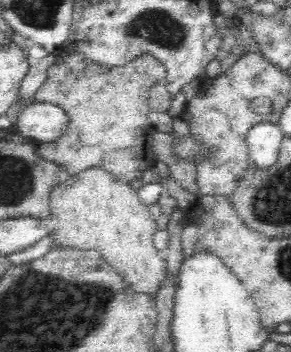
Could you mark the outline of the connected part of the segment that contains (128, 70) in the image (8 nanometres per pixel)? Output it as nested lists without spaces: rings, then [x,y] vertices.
[[[57,54],[54,64],[47,71],[44,84],[37,90],[35,101],[54,103],[65,108],[69,114],[67,131],[62,133],[53,143],[41,143],[31,139],[34,152],[48,162],[56,163],[65,171],[64,177],[79,175],[89,169],[103,168],[124,185],[131,186],[135,181],[143,179],[145,171],[152,169],[156,156],[153,153],[152,128],[147,121],[150,112],[147,99],[149,88],[157,81],[165,82],[166,70],[150,55],[143,55],[131,63],[121,67],[102,69],[91,65],[82,55]]]

